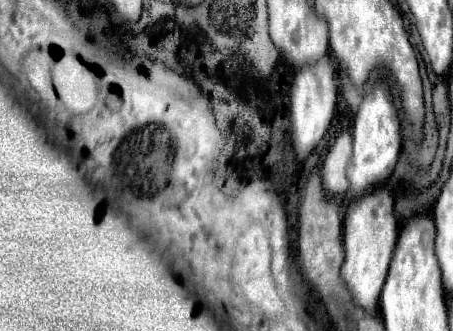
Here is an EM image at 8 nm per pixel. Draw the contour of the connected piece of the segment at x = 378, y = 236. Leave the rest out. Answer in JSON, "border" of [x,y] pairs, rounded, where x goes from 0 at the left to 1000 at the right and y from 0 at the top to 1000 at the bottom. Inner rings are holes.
{"border":[[[854,562],[806,586],[806,598],[779,598],[762,647],[762,792],[753,840],[775,876],[784,912],[810,943],[828,943],[837,924],[837,888],[859,816],[859,785],[876,731],[876,659],[868,640],[868,586]]]}

